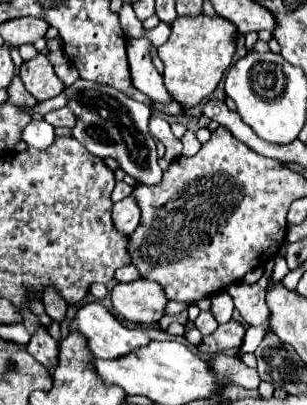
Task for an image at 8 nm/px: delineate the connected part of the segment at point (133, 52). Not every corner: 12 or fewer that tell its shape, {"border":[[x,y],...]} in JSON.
{"border":[[148,39],[126,43],[132,83],[162,105],[172,103],[152,65]]}

